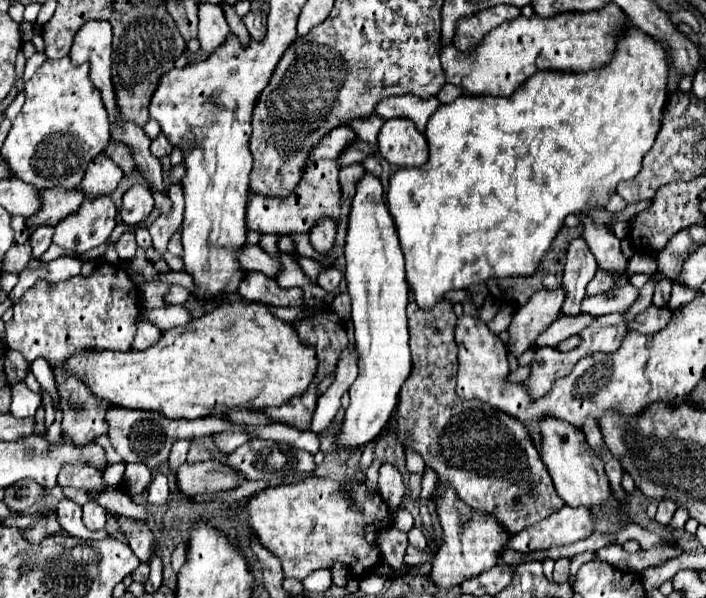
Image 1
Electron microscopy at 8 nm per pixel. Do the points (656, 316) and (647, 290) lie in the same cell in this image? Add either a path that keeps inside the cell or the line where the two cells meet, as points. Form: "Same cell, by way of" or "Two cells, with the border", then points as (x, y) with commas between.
Two cells, with the border (628, 326), (636, 319), (639, 313), (642, 313), (642, 311), (648, 309), (652, 304)

